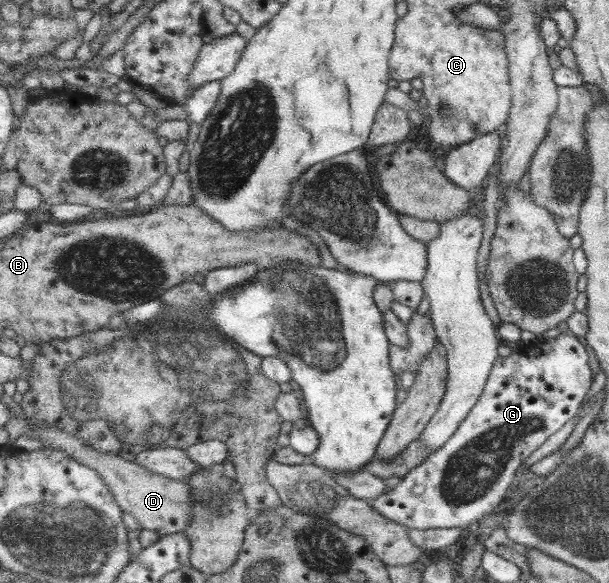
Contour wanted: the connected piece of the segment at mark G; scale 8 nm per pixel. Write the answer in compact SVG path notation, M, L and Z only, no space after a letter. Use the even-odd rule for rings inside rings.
M568 332L560 333L556 338L548 339L547 341L539 340L539 344L530 346L528 350L512 351L512 354L506 356L506 358L498 356L492 363L482 392L478 395L476 402L474 402L472 408L466 413L462 422L458 424L458 428L454 429L450 438L448 438L440 448L437 448L434 453L428 454L421 464L411 468L405 476L402 477L400 484L394 486L394 488L386 492L386 494L378 495L374 499L371 499L369 505L375 508L378 514L385 516L388 520L400 524L400 526L405 528L456 528L459 526L467 527L469 524L472 524L472 522L478 522L482 516L486 516L486 514L490 514L490 512L498 509L498 506L504 500L503 496L507 495L506 491L512 482L512 478L514 478L516 468L518 468L518 466L530 456L530 453L534 452L550 434L554 434L562 424L568 422L568 420L573 417L574 412L576 412L576 409L580 406L580 402L582 402L582 398L584 398L584 394L588 392L592 378L593 376L588 366L588 358L584 345Z

